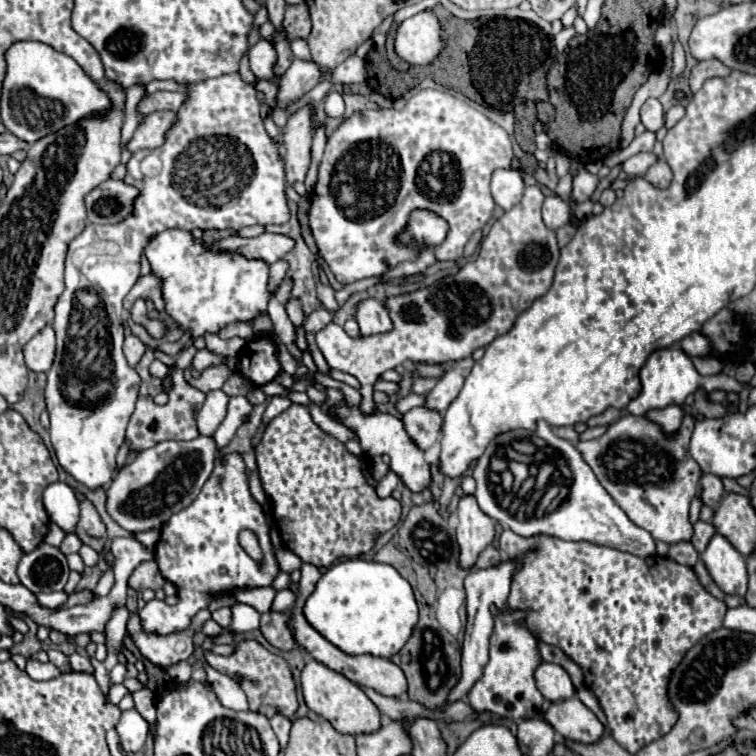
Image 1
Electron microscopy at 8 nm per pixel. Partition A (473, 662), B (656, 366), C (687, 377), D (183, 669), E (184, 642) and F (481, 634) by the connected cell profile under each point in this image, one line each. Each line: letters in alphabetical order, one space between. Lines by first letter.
A F
B C
D
E

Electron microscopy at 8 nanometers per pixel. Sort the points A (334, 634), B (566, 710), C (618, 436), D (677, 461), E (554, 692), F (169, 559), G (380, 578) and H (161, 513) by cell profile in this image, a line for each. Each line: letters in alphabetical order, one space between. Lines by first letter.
A G
B
C D
E
F
H

